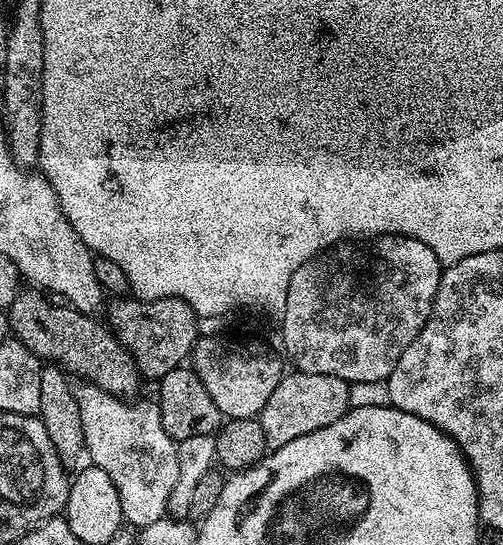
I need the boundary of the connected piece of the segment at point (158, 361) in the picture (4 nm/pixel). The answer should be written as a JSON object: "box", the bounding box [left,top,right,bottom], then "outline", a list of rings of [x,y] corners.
{"box":[108,295,195,378],"outline":[[[129,295],[114,301],[117,302],[109,309],[108,328],[117,338],[117,342],[132,357],[142,378],[161,378],[167,370],[178,364],[177,352],[184,345],[184,336],[192,327],[193,321],[195,322],[194,314],[184,302],[172,299],[147,301]]]}

